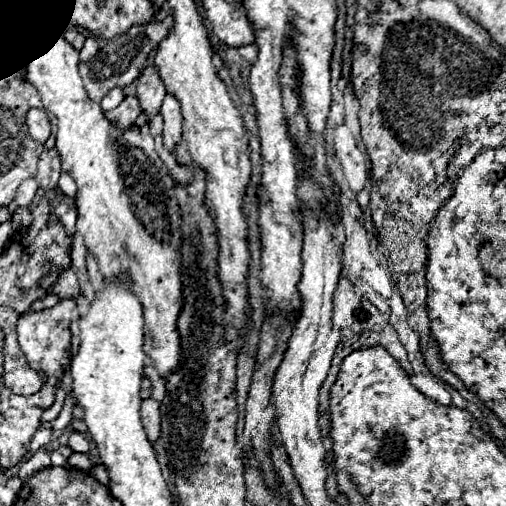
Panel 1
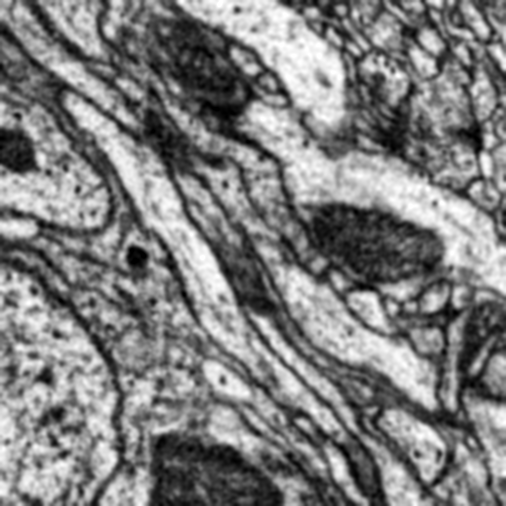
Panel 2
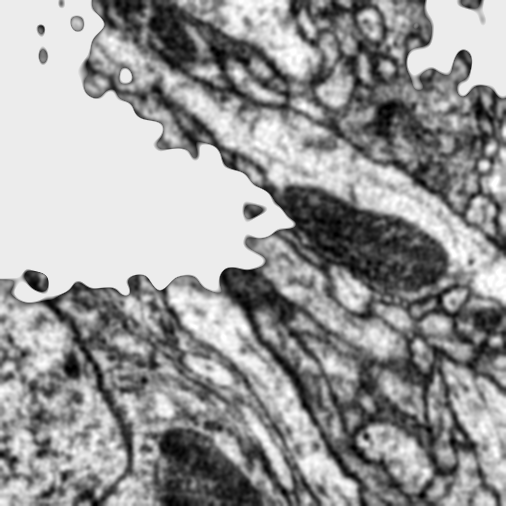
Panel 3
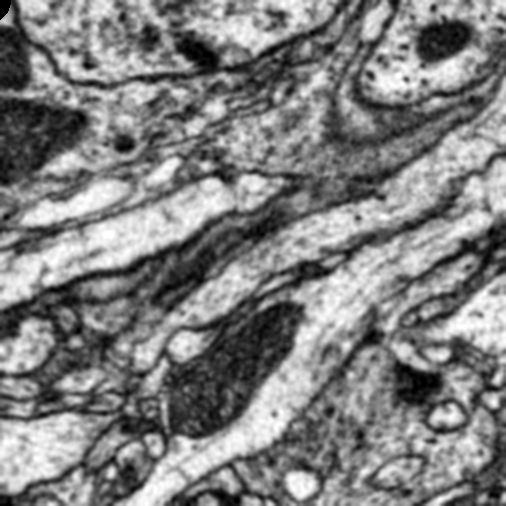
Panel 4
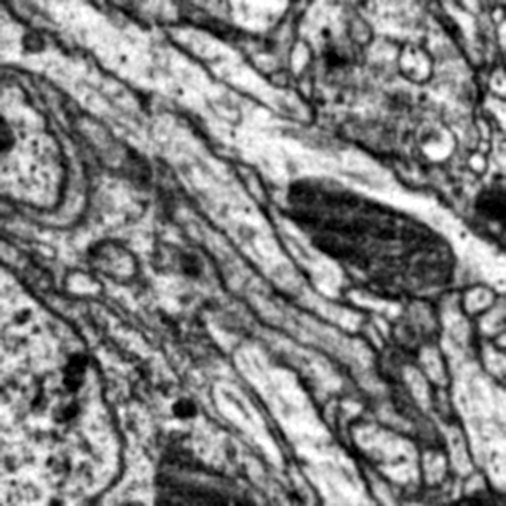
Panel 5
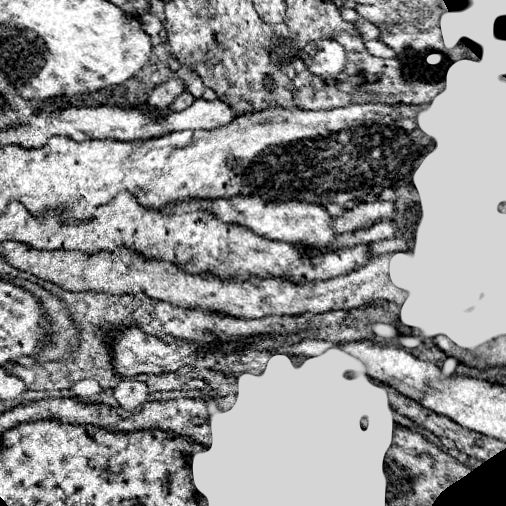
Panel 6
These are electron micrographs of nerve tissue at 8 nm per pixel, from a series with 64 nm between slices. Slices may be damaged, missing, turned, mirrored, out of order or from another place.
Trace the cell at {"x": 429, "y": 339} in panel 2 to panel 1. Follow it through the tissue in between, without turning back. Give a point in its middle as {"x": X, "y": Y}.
{"x": 150, "y": 91}

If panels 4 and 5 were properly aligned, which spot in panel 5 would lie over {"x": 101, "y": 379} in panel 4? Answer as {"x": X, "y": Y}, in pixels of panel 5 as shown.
{"x": 404, "y": 367}

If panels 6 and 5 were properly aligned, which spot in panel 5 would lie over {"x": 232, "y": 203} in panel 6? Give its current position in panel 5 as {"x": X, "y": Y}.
{"x": 273, "y": 205}

